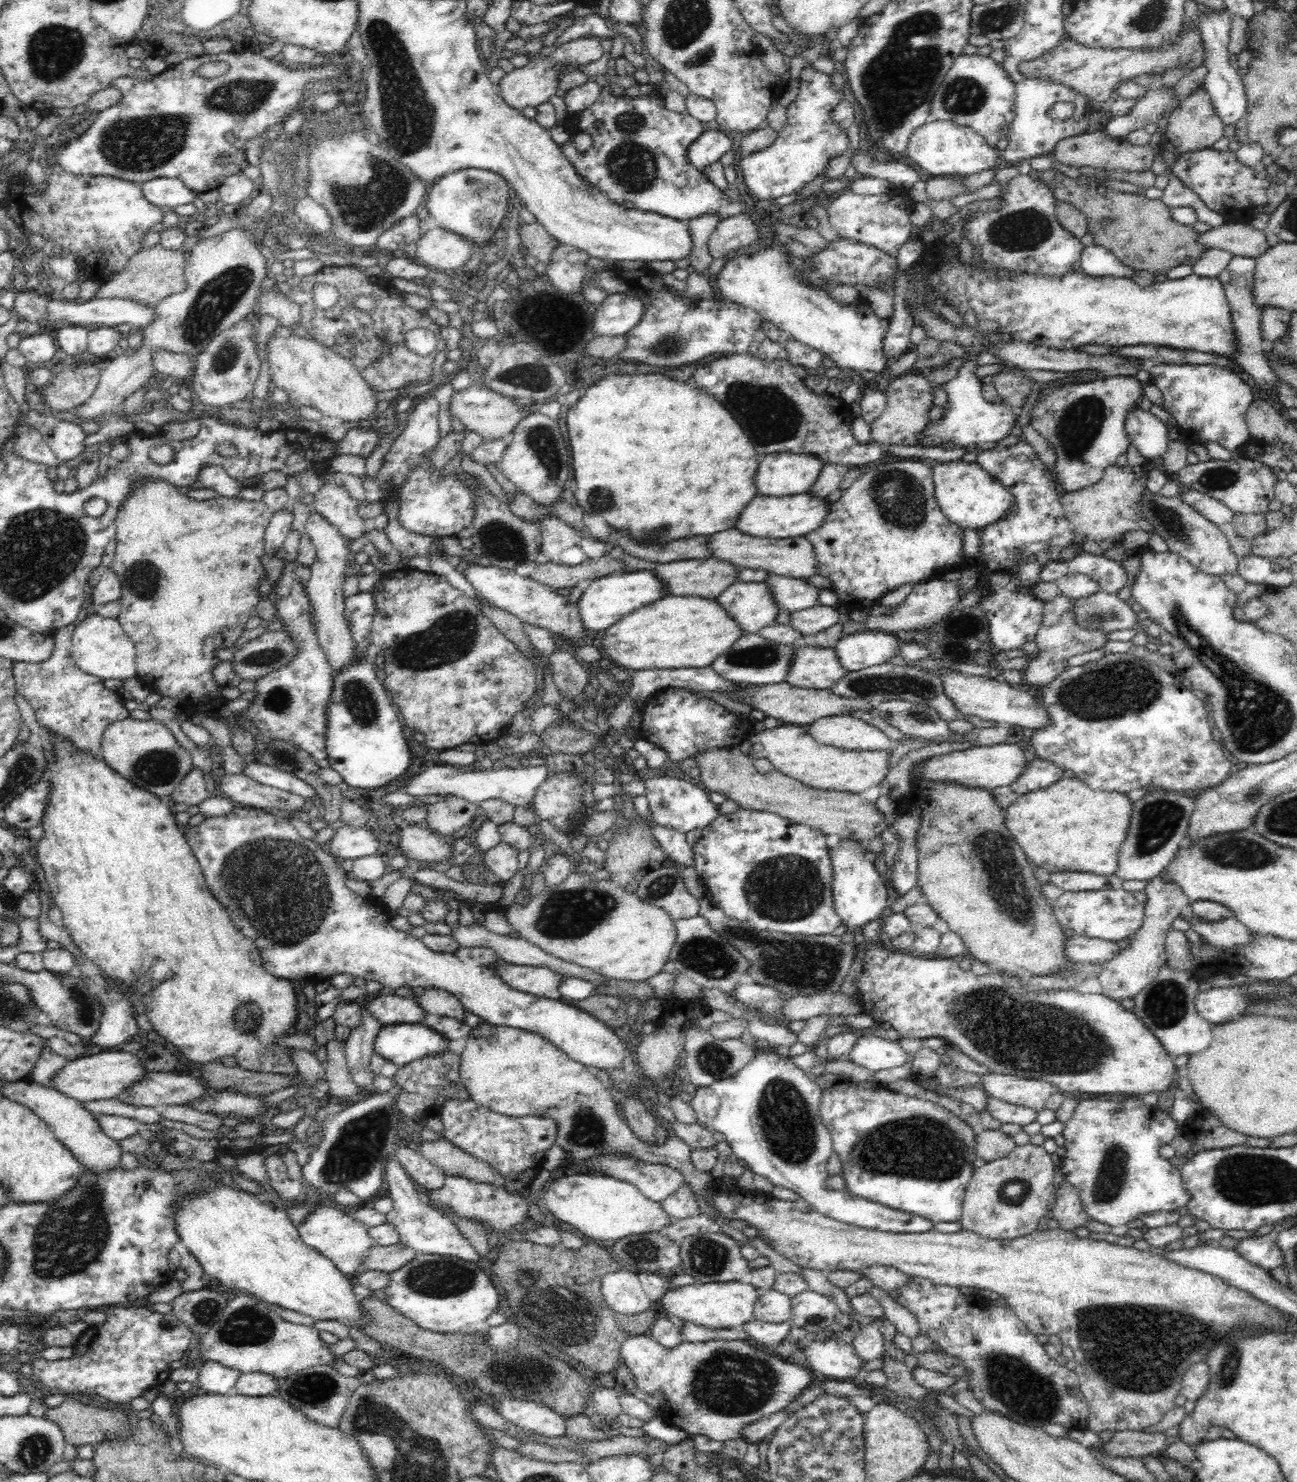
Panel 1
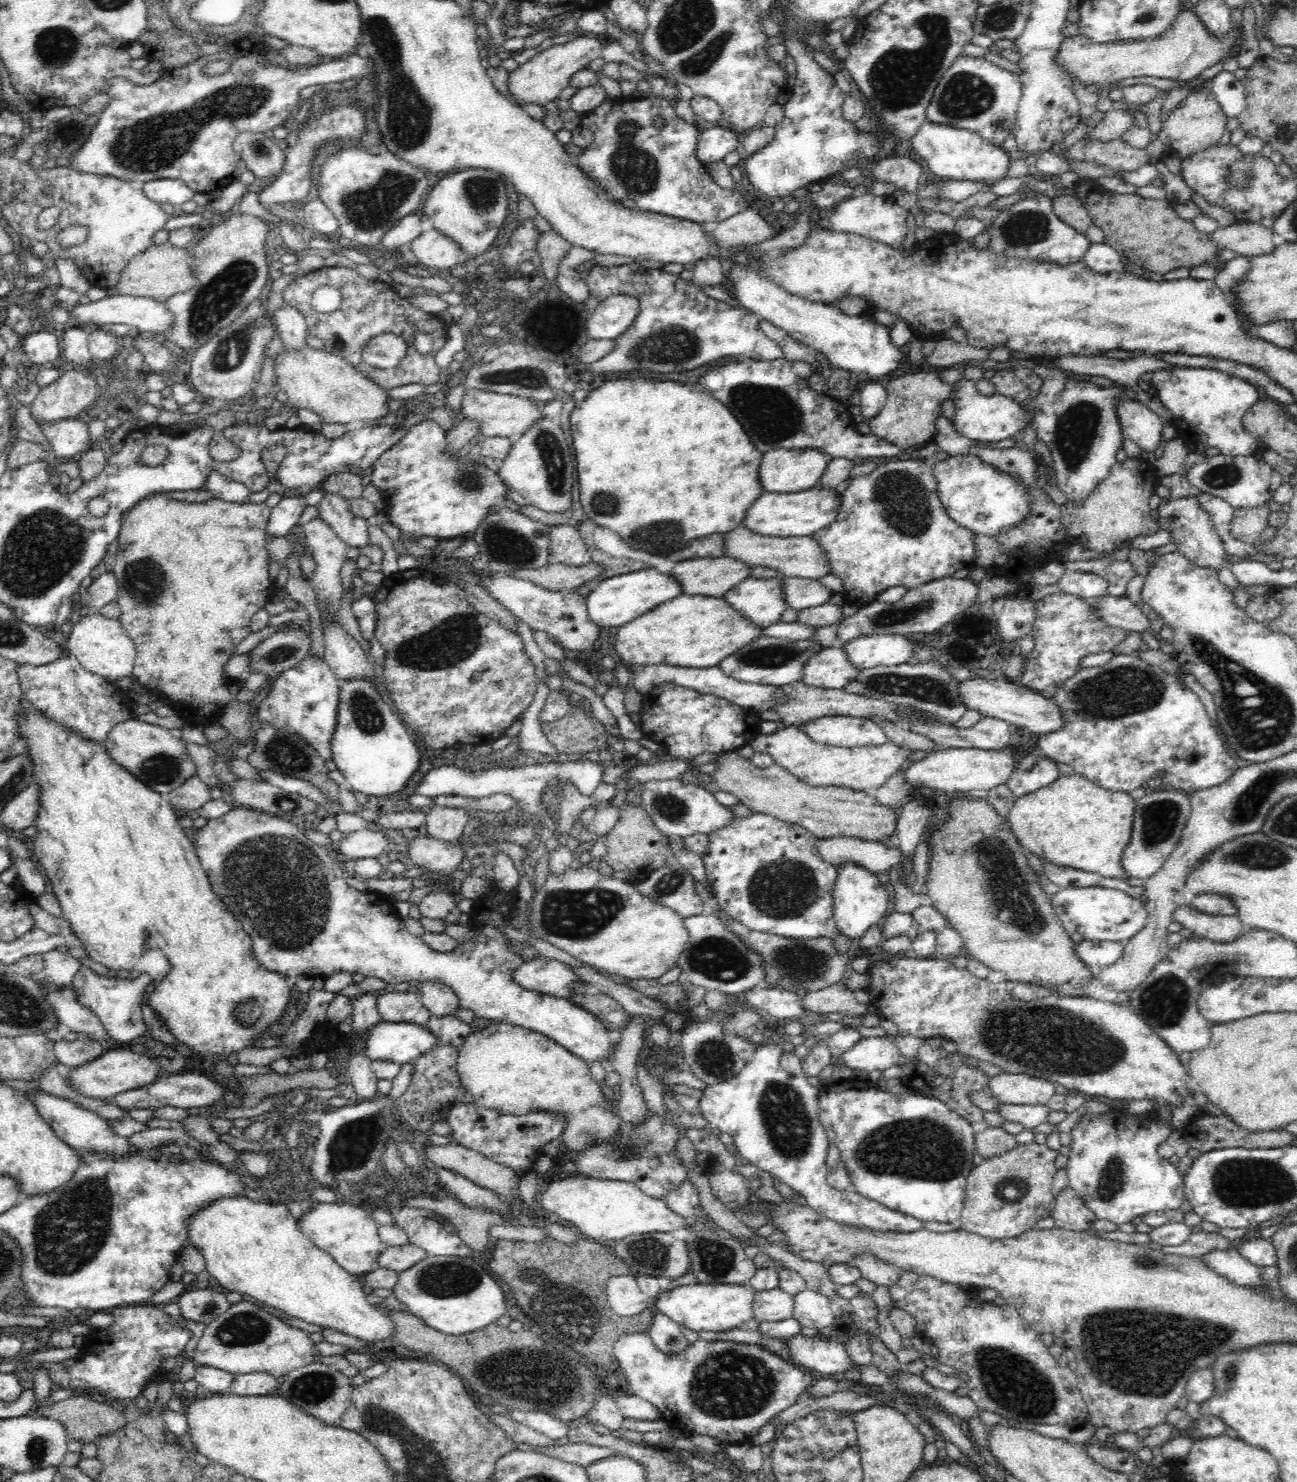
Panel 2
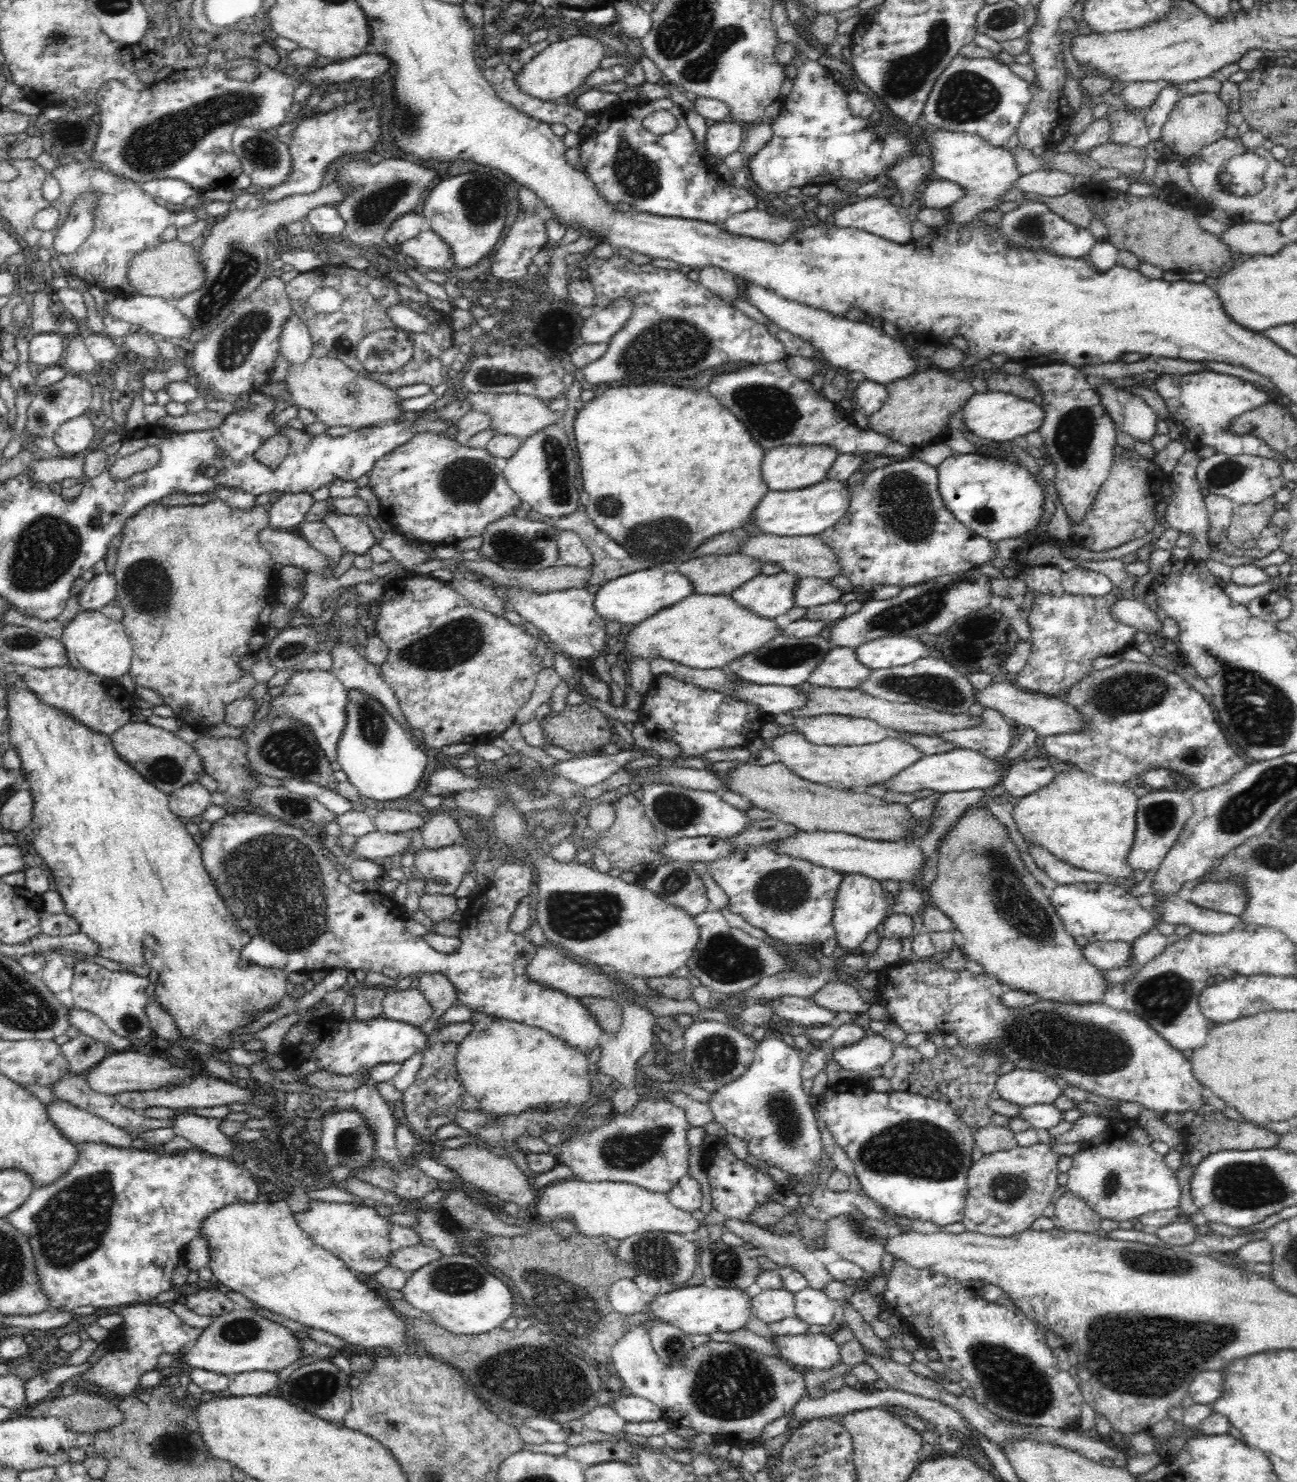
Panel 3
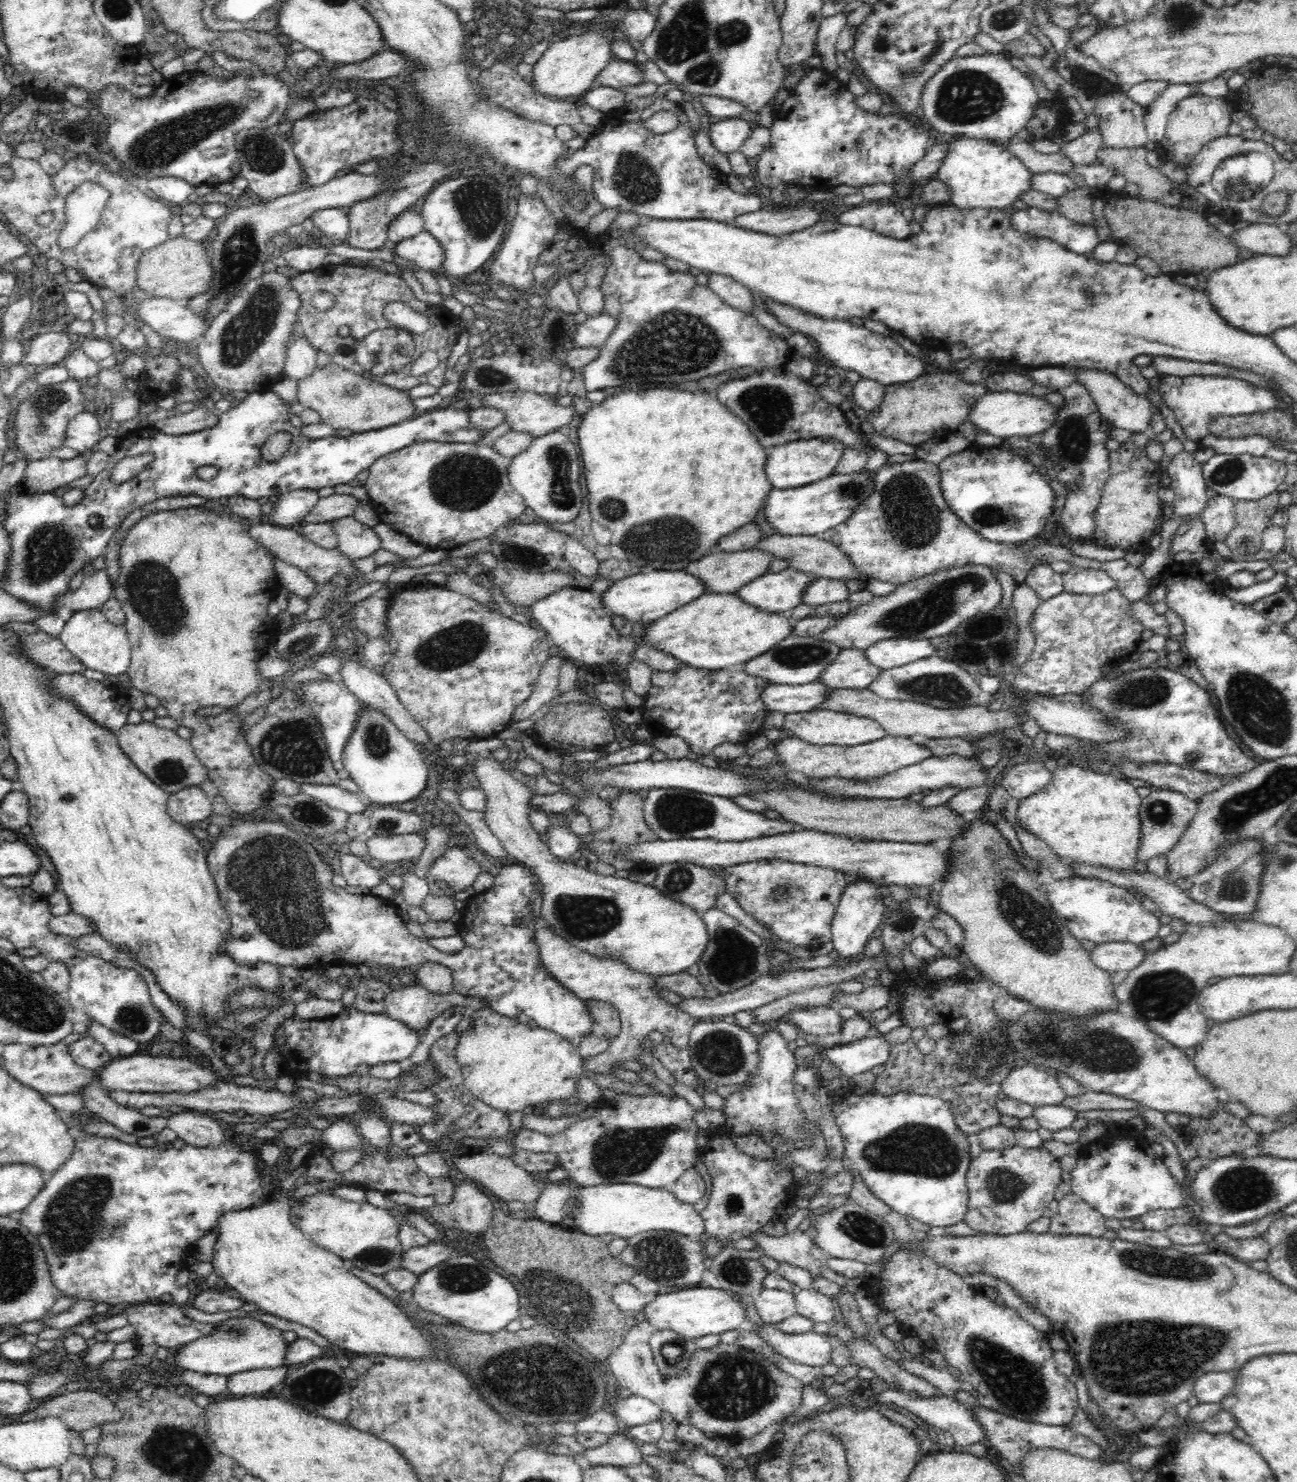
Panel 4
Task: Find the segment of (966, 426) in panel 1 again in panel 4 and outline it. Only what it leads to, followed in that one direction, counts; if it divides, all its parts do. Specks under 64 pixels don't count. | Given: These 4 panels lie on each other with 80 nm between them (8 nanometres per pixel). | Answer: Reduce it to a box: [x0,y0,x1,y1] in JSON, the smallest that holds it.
[967,391,1057,439]

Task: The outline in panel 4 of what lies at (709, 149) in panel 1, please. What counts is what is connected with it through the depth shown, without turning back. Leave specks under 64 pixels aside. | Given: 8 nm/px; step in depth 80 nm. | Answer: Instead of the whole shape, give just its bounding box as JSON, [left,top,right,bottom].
[708,117,752,154]

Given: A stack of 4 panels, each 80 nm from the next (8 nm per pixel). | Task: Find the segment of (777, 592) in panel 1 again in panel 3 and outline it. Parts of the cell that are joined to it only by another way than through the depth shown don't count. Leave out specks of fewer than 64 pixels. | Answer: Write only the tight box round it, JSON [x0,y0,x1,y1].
[793,577,843,608]

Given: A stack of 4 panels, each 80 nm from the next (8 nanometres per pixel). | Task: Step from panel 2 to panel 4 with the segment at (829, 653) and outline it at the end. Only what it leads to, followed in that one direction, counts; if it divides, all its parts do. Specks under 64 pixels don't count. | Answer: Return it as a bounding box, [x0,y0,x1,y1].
[817,649,882,689]

